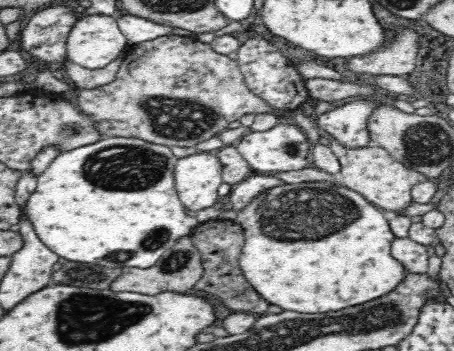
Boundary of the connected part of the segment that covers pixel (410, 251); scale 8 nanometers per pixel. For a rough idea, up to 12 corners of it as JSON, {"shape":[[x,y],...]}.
{"shape":[[410,237],[394,239],[391,255],[406,274],[428,272],[428,248]]}

